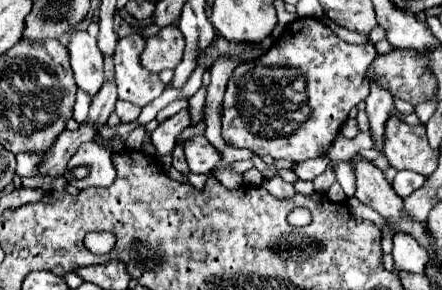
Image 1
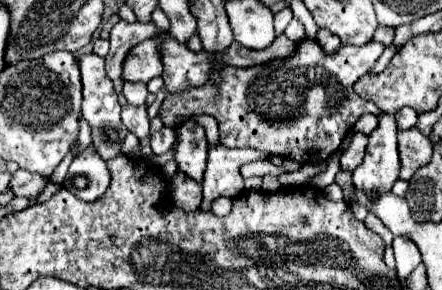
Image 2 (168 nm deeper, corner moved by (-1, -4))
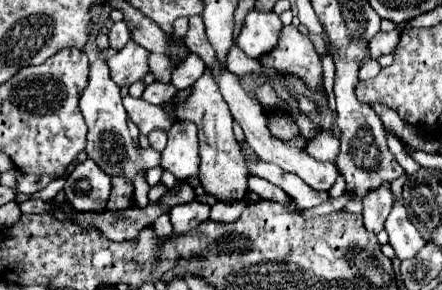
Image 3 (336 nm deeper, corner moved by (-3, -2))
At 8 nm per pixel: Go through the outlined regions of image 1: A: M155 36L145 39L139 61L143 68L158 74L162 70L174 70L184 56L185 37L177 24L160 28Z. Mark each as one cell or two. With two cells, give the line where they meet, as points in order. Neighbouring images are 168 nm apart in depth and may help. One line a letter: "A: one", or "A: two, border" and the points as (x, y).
A: one

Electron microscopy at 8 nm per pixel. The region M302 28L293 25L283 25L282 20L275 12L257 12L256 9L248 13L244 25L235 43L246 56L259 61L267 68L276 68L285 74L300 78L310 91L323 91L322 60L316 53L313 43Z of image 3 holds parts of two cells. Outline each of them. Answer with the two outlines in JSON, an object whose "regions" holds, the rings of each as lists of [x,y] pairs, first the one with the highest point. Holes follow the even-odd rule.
{"regions":[[[[254,9],[246,16],[235,43],[246,56],[259,61],[276,48],[282,30],[283,23],[278,14]]],[[[283,25],[276,48],[259,63],[300,78],[310,91],[323,91],[322,60],[307,34],[300,27]]]]}

